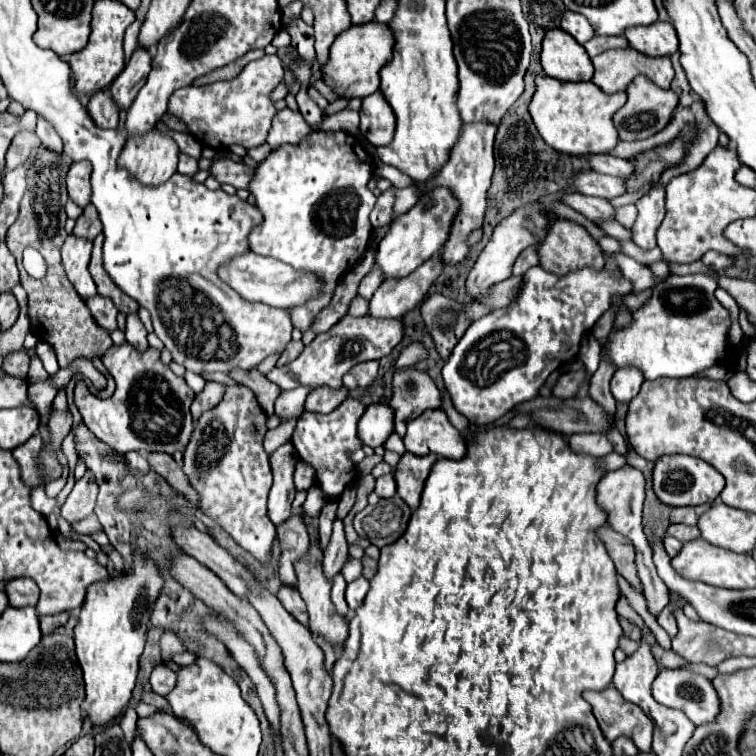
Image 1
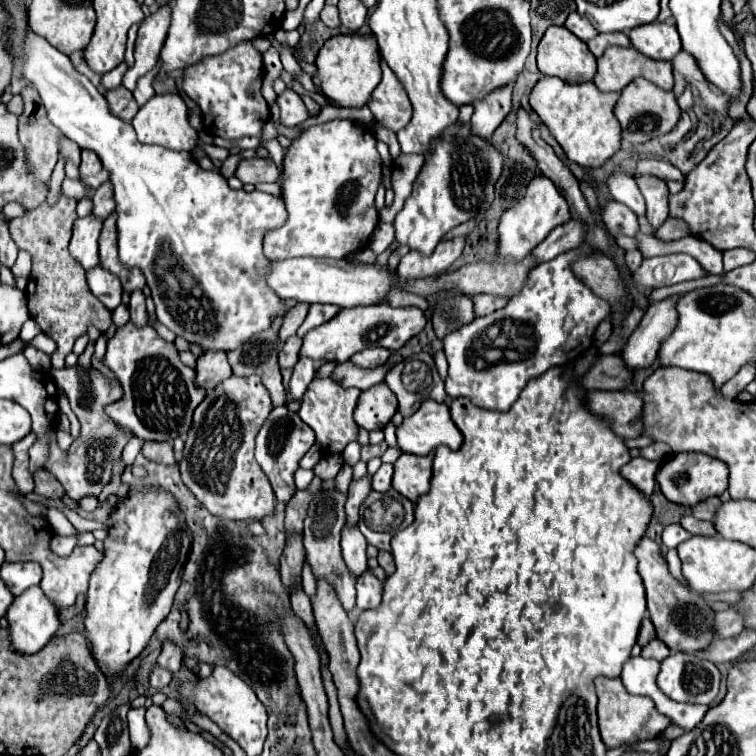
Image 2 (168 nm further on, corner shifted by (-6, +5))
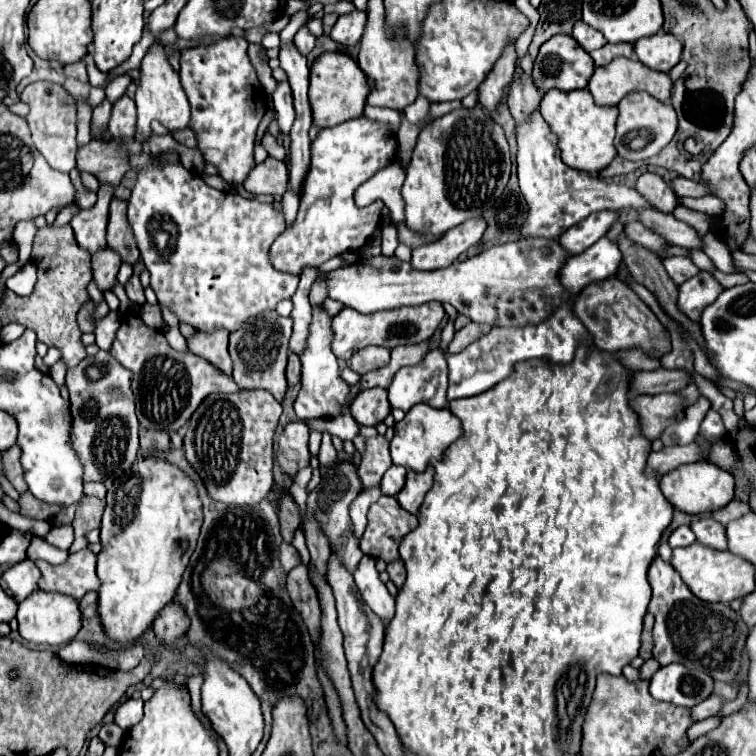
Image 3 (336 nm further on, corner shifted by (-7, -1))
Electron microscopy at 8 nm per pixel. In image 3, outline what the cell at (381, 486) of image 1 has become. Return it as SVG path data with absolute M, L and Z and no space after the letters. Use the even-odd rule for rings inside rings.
M392 465L382 477L382 483L380 483L382 495L394 497L404 487L404 477L406 477L406 469L400 467L400 465Z

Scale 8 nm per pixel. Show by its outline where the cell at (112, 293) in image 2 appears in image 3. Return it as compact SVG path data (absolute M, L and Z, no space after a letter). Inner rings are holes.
M100 251L100 255L92 257L92 277L102 293L112 291L116 285L116 275L120 269L120 257L114 251Z

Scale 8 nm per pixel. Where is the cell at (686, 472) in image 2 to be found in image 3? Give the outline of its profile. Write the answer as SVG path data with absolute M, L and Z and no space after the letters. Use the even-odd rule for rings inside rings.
M696 461L696 463L680 465L678 469L666 473L660 479L660 489L662 489L664 497L672 503L672 507L676 507L684 513L698 515L698 513L716 511L734 497L734 477L726 469L722 469L710 461Z

